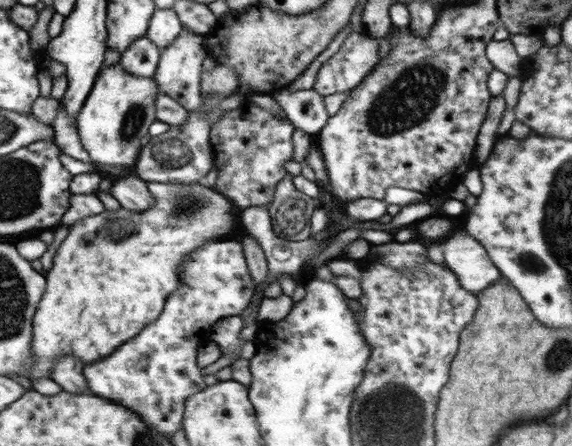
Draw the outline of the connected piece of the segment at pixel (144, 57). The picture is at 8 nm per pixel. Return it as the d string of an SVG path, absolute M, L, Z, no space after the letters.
M148 35L136 40L121 54L119 64L126 73L138 78L153 78L161 61L161 52Z

